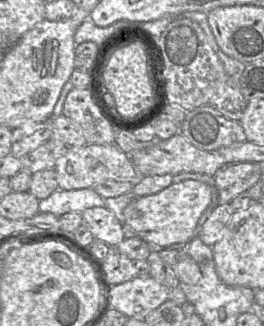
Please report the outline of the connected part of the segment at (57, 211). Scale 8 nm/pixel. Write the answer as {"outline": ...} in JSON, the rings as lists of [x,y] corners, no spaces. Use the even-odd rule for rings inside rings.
{"outline":[[[92,188],[77,190],[57,189],[49,197],[39,201],[39,211],[58,217],[70,213],[82,213],[92,207],[105,206],[105,199]]]}

